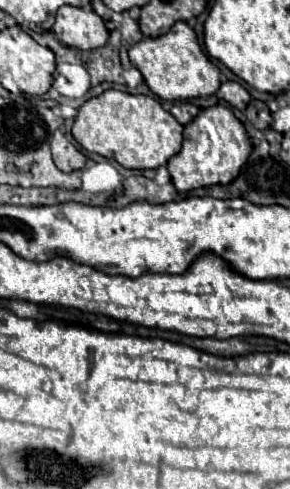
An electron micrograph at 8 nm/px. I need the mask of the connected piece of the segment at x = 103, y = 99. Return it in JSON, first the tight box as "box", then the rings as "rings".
{"box":[72,89,182,169],"rings":[[[108,89],[78,109],[72,137],[82,149],[114,159],[126,169],[158,169],[182,149],[182,129],[154,97]]]}

